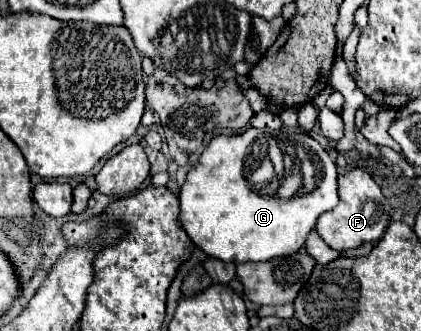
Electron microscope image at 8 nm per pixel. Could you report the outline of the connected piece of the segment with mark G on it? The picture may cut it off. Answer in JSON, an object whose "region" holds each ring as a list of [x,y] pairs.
{"region":[[[256,127],[232,137],[216,135],[198,157],[198,163],[190,167],[178,193],[180,225],[190,241],[206,255],[230,263],[268,261],[280,255],[292,255],[300,251],[318,217],[336,207],[336,165],[324,149],[320,149],[322,181],[310,193],[280,199],[274,193],[264,195],[252,183],[254,169],[262,167],[262,161],[268,157],[268,137],[268,131]]]}

